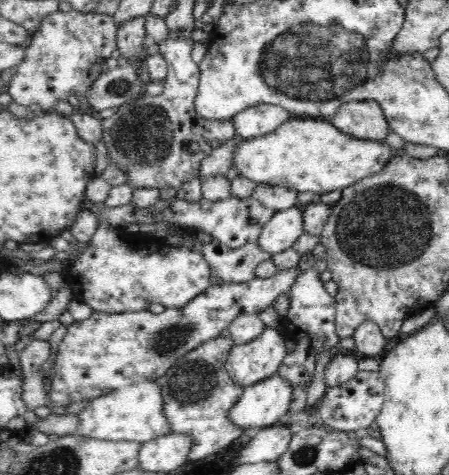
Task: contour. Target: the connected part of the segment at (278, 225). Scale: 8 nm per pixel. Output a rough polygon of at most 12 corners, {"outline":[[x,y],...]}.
{"outline":[[302,206],[276,211],[256,242],[273,256],[304,232]]}

